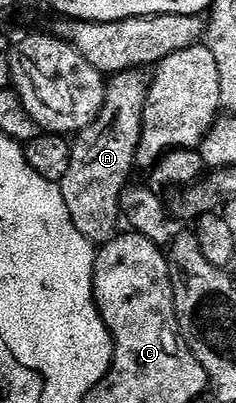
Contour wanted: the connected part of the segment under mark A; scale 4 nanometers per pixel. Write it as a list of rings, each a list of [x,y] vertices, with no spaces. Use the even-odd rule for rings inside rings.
[[[137,70],[122,71],[119,75],[113,76],[107,82],[104,105],[100,109],[96,121],[92,121],[92,125],[77,132],[72,139],[68,173],[64,173],[60,184],[64,193],[64,205],[68,205],[72,225],[76,225],[76,229],[80,229],[80,233],[84,233],[86,240],[95,245],[101,245],[109,239],[113,239],[119,230],[120,197],[124,188],[128,186],[129,179],[126,178],[132,173],[135,174],[136,171],[134,162],[142,140],[142,114],[148,90],[147,80],[145,78],[142,80],[142,75],[143,72]]]

